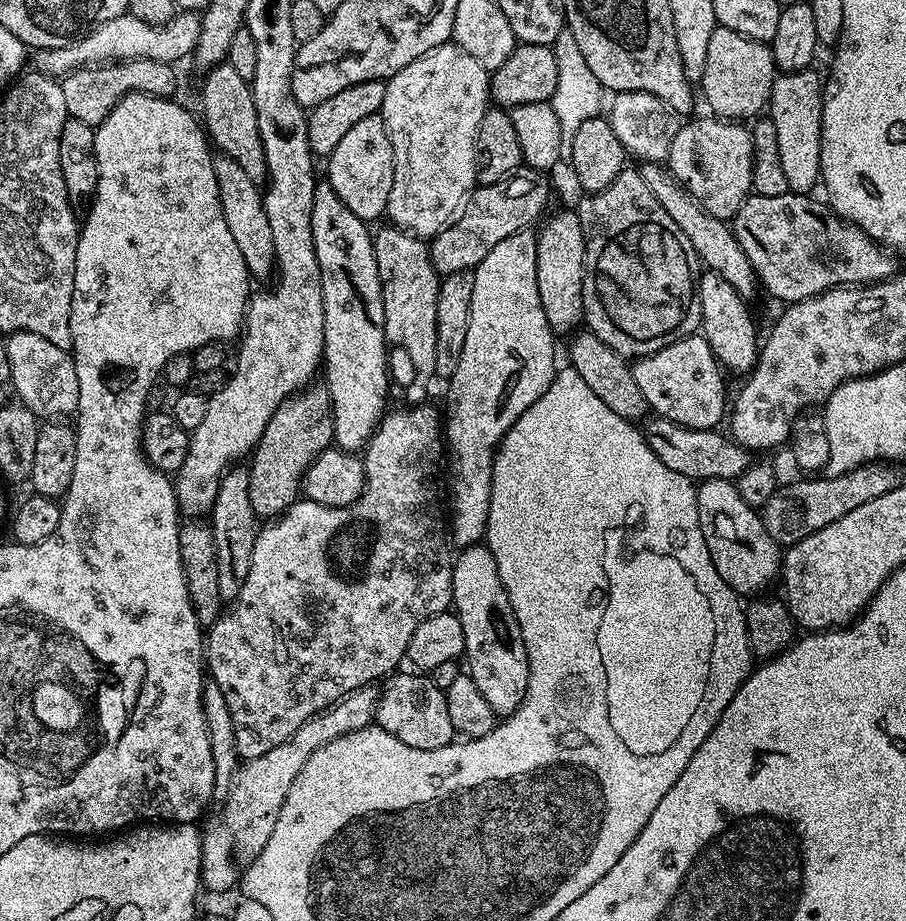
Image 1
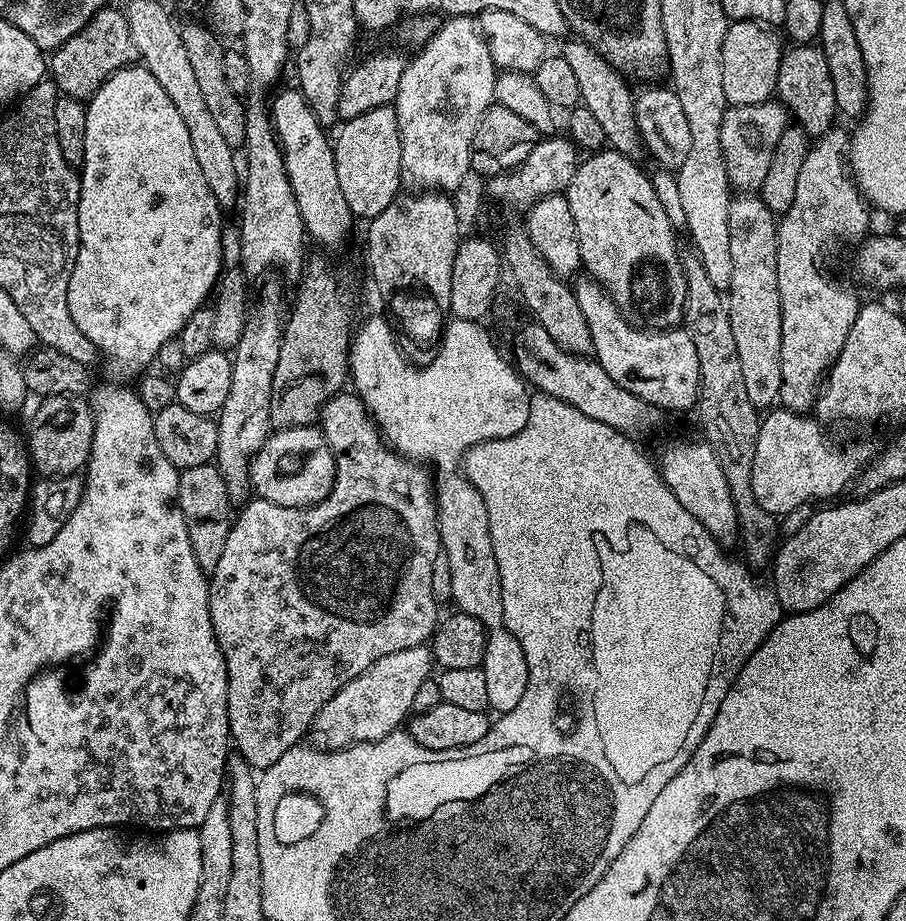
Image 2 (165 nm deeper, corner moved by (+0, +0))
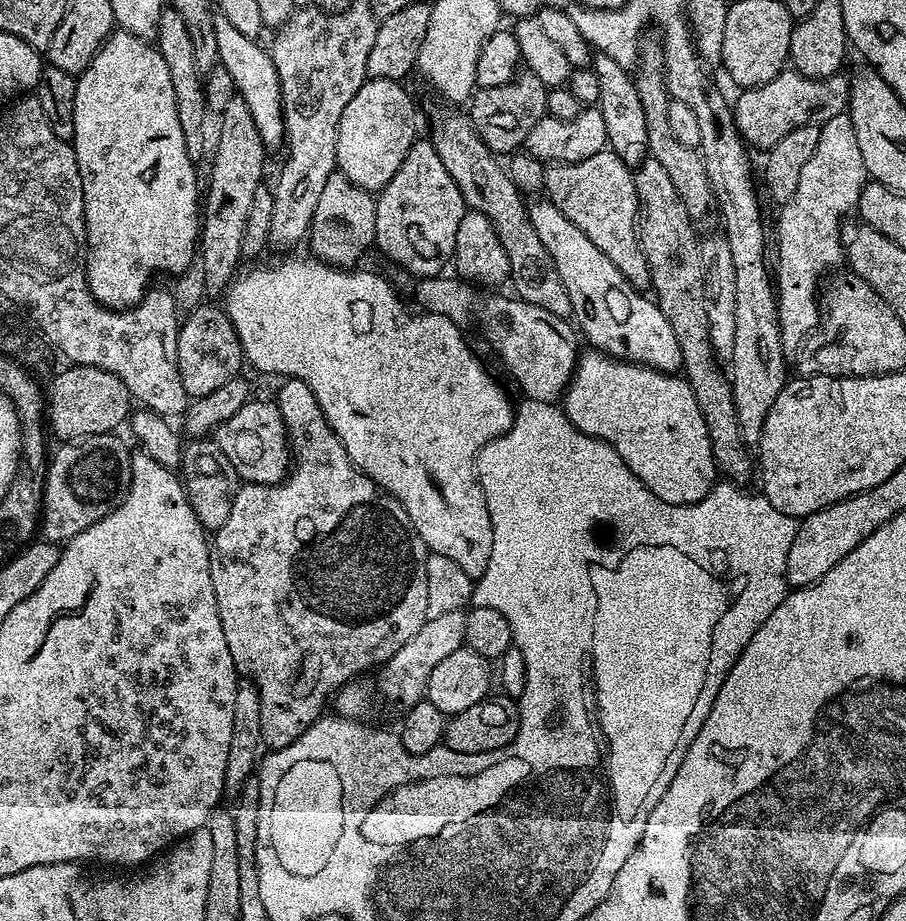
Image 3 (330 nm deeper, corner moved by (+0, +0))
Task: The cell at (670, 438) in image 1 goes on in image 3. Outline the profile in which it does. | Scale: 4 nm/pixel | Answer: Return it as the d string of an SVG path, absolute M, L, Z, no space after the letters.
M388 262L385 265L382 268L384 279L401 297L412 296L411 303L416 303L417 309L437 312L461 326L467 325L467 320L476 319L481 334L500 355L505 370L516 379L517 386L524 391L527 399L550 404L563 397L582 352L582 348L576 345L577 329L565 317L550 314L550 310L542 310L542 306L534 306L519 298L507 300L504 296L476 296L476 290L460 278L444 280L443 275L417 278L397 264Z

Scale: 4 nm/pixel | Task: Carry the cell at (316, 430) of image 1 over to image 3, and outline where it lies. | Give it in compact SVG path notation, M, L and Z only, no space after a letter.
M339 170L332 172L318 198L312 230L306 237L307 243L312 243L311 255L341 270L359 265L356 263L363 258L364 251L375 245L377 218L376 196L360 186L354 186L354 182L350 182L350 178L343 176Z

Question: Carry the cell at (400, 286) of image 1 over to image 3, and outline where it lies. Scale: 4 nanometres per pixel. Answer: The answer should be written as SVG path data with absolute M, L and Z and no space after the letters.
M420 138L410 146L394 178L376 196L376 242L391 263L405 268L411 276L438 276L444 263L453 259L458 222L462 222L466 205L454 178L446 174L438 150L431 139Z

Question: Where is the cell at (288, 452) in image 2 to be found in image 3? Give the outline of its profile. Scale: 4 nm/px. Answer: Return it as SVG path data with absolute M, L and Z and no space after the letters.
M251 399L233 418L228 418L216 428L214 439L243 483L278 484L290 470L292 452L281 411L275 401Z

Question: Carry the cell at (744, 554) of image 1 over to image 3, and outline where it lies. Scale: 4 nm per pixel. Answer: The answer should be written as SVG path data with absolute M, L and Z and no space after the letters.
M588 350L583 353L576 361L576 371L572 374L572 380L568 384L568 389L564 391L562 397L562 407L568 420L579 432L587 436L597 436L599 440L604 440L614 450L618 452L618 458L626 462L626 466L639 478L651 492L662 502L671 504L696 504L713 488L718 480L718 469L716 459L712 453L712 439L706 430L706 418L698 406L698 398L694 398L694 390L689 386L687 380L680 374L669 374L659 372L653 368L646 368L642 364L633 364L628 360L618 360L614 356L606 356L603 352Z

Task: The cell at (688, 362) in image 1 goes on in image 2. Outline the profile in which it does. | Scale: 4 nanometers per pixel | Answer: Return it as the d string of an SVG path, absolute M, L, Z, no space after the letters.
M591 278L579 280L575 281L574 291L578 306L582 306L582 314L586 317L586 326L590 326L594 358L602 370L606 370L614 382L661 410L673 408L680 412L691 404L693 407L700 394L700 375L698 350L694 350L694 338L690 338L688 329L673 326L653 330L637 326L620 311L598 281Z

